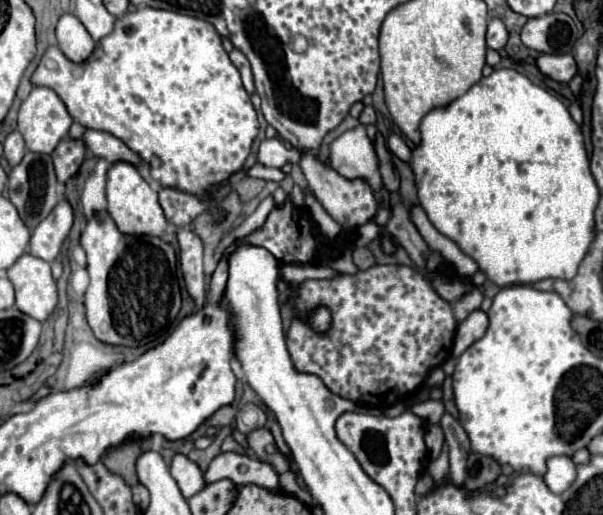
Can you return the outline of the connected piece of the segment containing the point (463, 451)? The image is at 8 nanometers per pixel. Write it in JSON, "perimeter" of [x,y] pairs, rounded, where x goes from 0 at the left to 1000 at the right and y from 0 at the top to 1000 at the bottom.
{"perimeter":[[[736,802],[733,810],[733,837],[740,849],[740,860],[746,868],[746,926],[750,938],[766,942],[773,926],[773,891],[779,883],[779,852],[760,814],[753,814],[746,802]]]}

